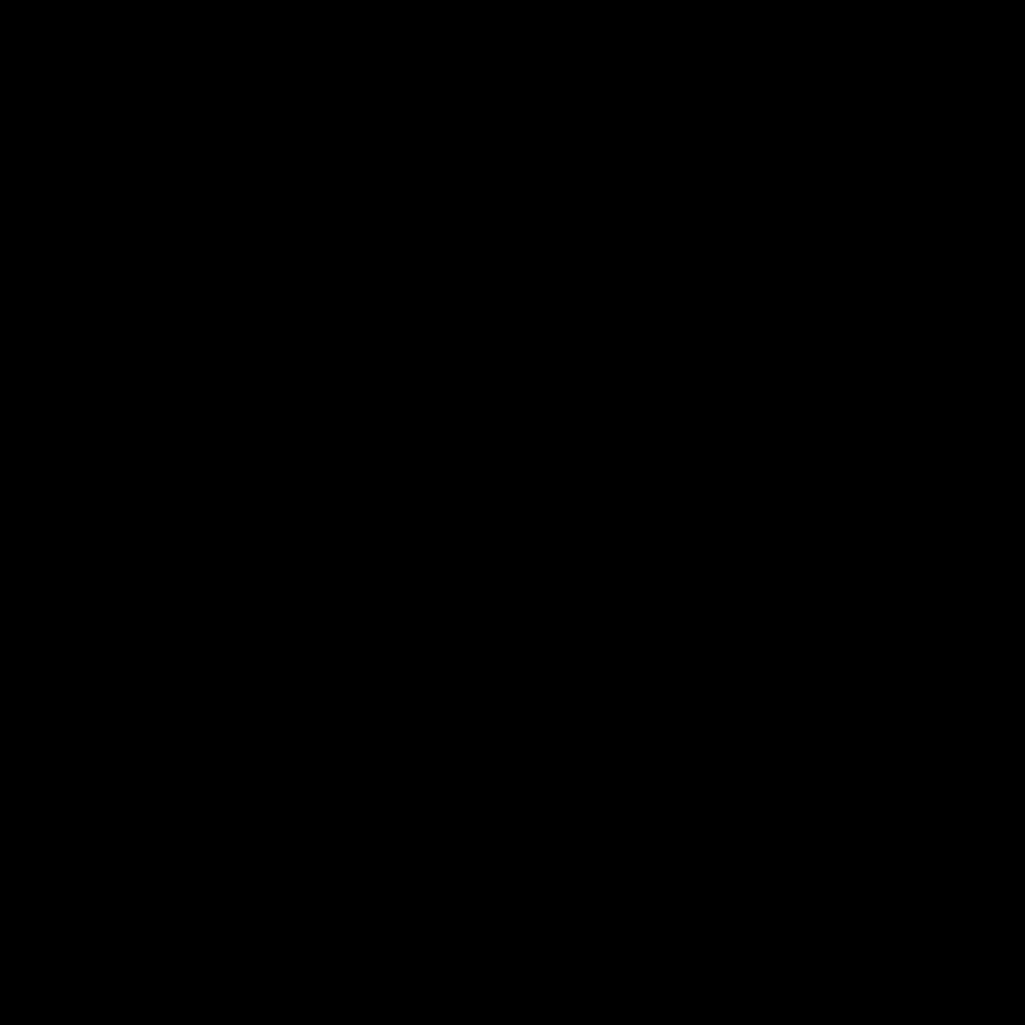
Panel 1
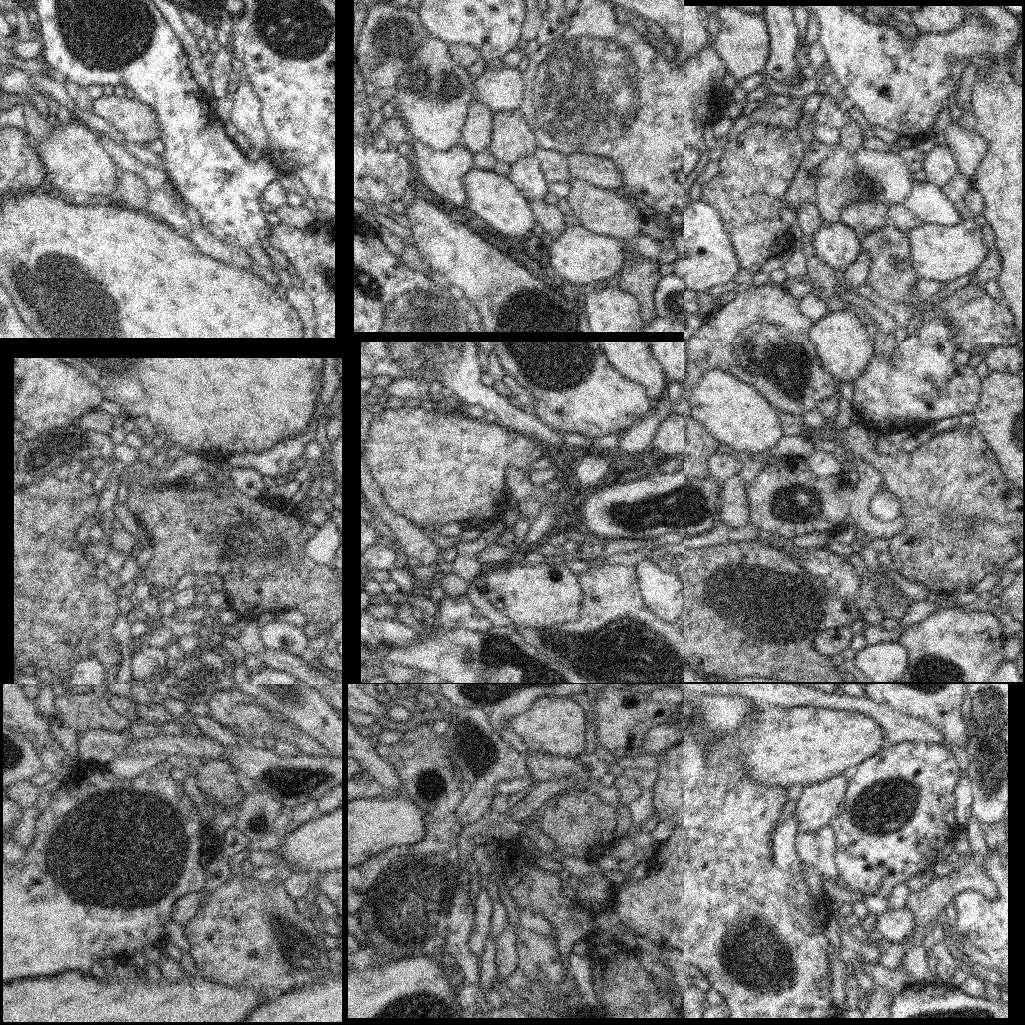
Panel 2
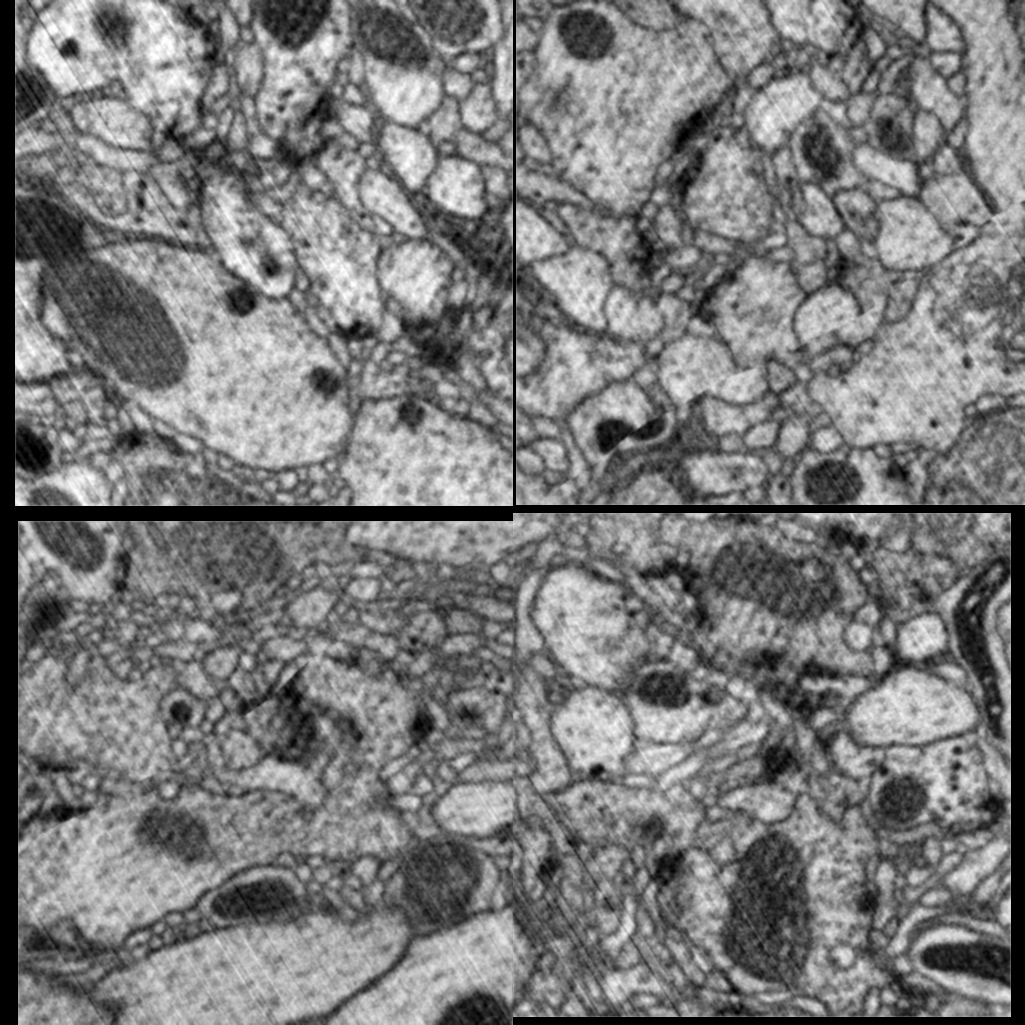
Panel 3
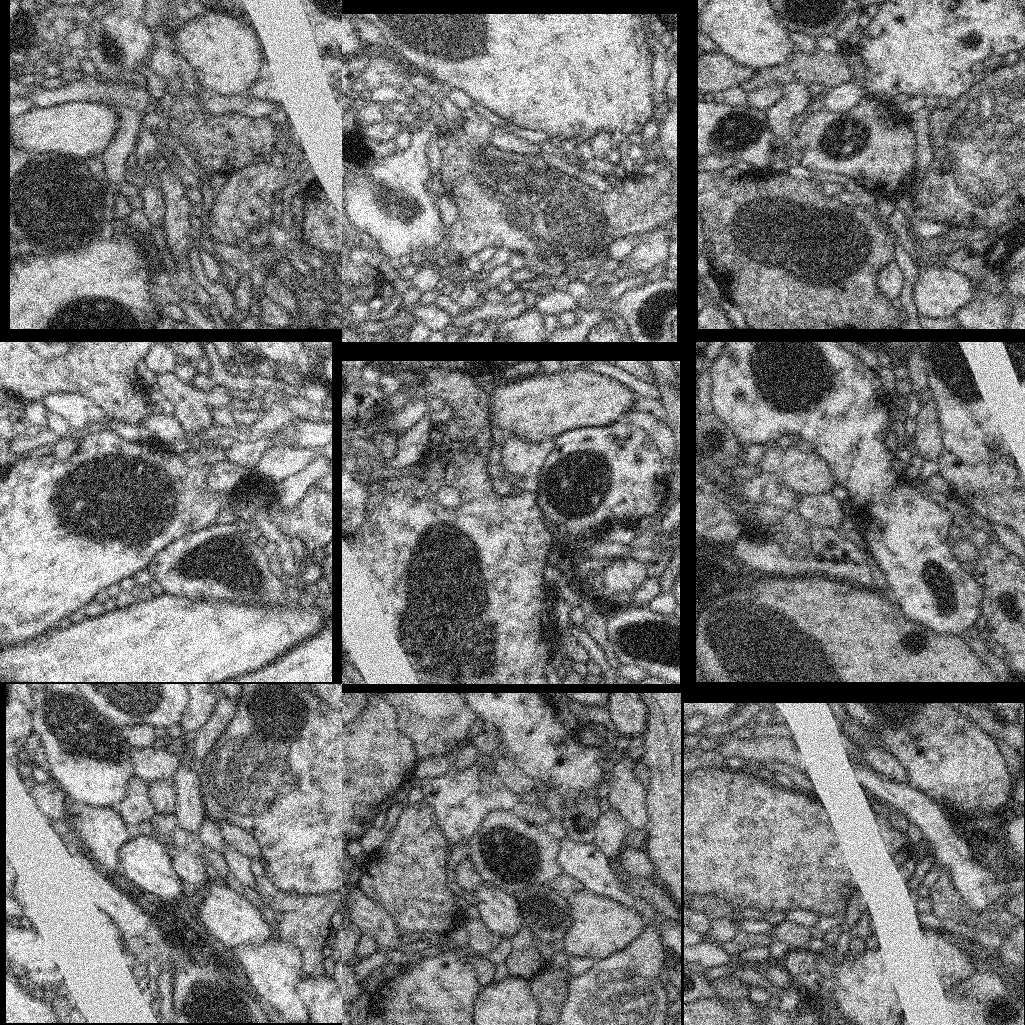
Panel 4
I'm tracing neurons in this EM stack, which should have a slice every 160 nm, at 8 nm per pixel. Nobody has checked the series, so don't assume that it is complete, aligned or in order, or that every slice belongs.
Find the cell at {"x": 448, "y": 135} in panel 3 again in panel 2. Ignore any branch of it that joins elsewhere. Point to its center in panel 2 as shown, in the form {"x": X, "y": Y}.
{"x": 476, "y": 135}

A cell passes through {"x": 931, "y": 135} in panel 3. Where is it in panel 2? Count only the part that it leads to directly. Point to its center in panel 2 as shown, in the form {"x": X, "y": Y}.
{"x": 939, "y": 167}

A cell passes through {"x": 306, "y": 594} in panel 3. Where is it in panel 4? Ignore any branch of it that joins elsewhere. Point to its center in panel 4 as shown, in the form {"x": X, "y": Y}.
{"x": 654, "y": 252}

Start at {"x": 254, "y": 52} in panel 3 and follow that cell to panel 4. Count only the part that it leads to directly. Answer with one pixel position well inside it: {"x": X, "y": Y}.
{"x": 927, "y": 437}

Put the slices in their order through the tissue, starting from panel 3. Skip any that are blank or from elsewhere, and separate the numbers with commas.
3, 4, 2

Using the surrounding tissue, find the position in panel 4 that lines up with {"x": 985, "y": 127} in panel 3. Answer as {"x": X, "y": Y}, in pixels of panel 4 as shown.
{"x": 670, "y": 810}

